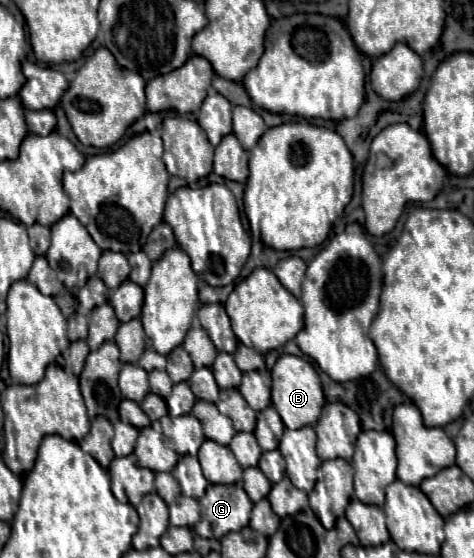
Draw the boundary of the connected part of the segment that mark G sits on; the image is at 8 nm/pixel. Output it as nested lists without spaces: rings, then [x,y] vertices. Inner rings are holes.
[[[209,485],[207,493],[199,499],[199,507],[201,507],[201,521],[195,525],[195,533],[199,537],[221,539],[223,535],[249,525],[253,503],[239,485]]]

